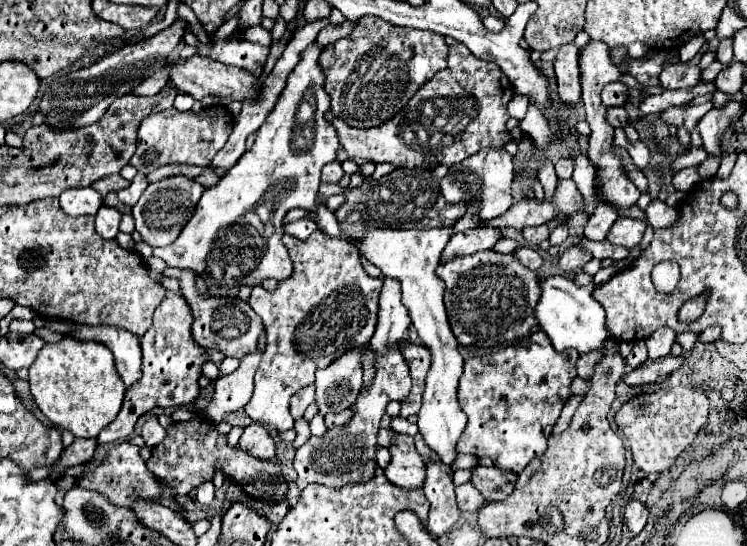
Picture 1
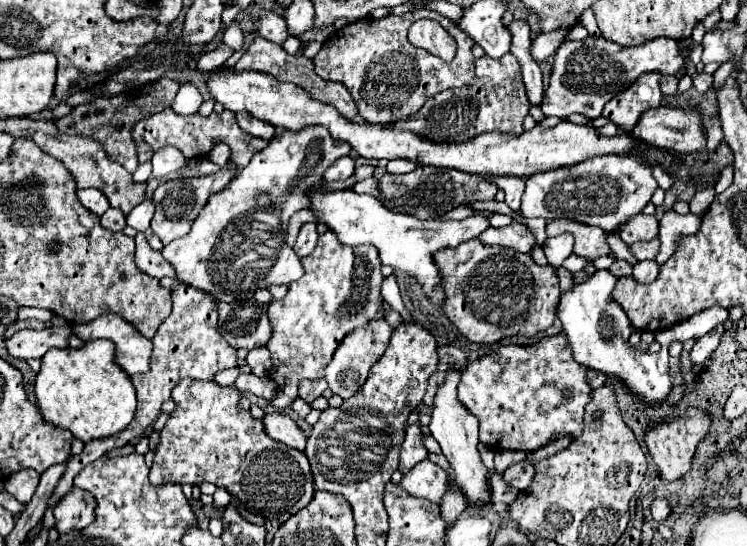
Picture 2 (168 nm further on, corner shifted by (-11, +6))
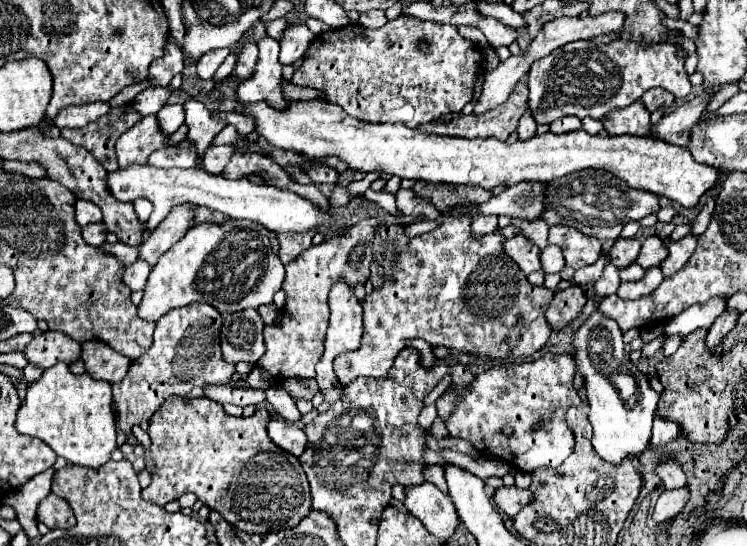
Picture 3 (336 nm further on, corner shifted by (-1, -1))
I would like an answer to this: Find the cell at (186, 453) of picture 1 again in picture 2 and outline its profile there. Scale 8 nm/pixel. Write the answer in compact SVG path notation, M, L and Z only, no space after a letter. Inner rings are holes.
M183 379L173 389L173 401L177 407L161 429L149 473L153 485L163 481L181 485L211 481L217 487L229 489L249 511L267 519L287 519L311 501L315 485L305 453L271 441L271 437L263 433L261 419L257 423L251 413L239 411L239 391L235 387L221 387L215 381Z

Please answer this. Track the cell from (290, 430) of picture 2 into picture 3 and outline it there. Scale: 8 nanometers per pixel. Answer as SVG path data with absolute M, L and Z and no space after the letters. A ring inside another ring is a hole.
M271 420L269 422L269 438L279 446L283 448L285 452L293 454L293 456L301 456L305 446L309 444L305 432L301 430L301 426L295 426L295 424L289 424L285 420Z

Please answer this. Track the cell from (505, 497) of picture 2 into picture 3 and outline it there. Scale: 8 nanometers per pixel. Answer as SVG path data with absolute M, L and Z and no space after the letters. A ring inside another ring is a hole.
M503 486L503 488L495 490L493 500L495 500L495 504L497 504L497 508L501 512L505 512L509 518L513 518L513 516L517 516L517 512L523 506L533 502L533 492L529 488L521 490L521 488L515 488L515 486L513 488L505 488Z

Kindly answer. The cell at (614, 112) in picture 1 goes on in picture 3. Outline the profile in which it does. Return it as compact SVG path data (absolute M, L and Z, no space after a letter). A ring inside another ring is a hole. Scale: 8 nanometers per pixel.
M711 92L699 94L691 102L685 102L683 106L679 106L679 108L671 110L669 114L665 114L661 118L661 122L651 128L651 132L657 138L661 138L669 144L687 146L689 144L689 132L699 122L699 116L707 108L709 100L711 100Z

